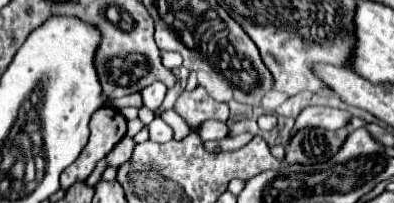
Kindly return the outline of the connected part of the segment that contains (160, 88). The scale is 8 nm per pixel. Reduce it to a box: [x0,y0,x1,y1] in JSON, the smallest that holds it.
[141,82,167,110]

